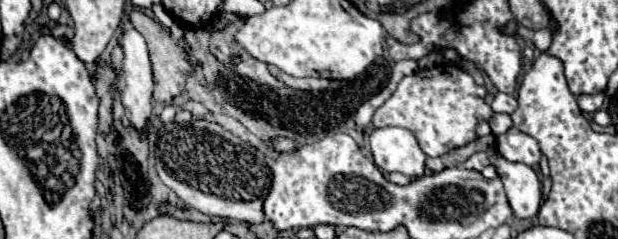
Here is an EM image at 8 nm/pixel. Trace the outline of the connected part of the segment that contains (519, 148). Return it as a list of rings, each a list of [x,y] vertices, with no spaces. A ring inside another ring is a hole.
[[[510,127],[506,133],[496,137],[496,151],[502,153],[508,161],[524,165],[536,165],[542,157],[538,143],[516,127]]]

